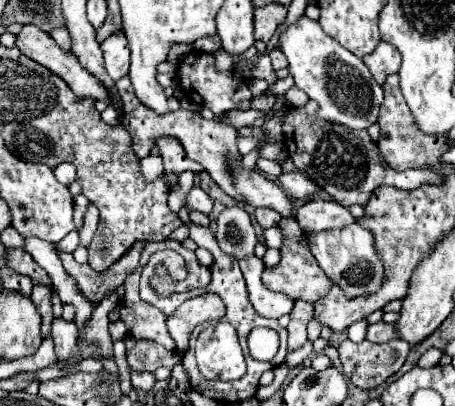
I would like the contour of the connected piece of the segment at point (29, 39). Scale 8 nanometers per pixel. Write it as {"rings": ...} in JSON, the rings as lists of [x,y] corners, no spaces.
{"rings":[[[24,25],[22,31],[16,35],[16,47],[20,49],[20,53],[24,53],[26,57],[30,57],[32,61],[38,61],[40,65],[52,69],[52,73],[56,73],[58,77],[62,77],[78,97],[94,97],[96,101],[106,101],[108,105],[112,105],[112,97],[108,95],[108,91],[98,83],[98,79],[94,75],[90,75],[80,65],[78,57],[72,55],[72,53],[68,53],[68,51],[64,51],[62,47],[58,47],[56,41],[46,31],[42,31],[40,27],[36,27],[36,25]]]}

